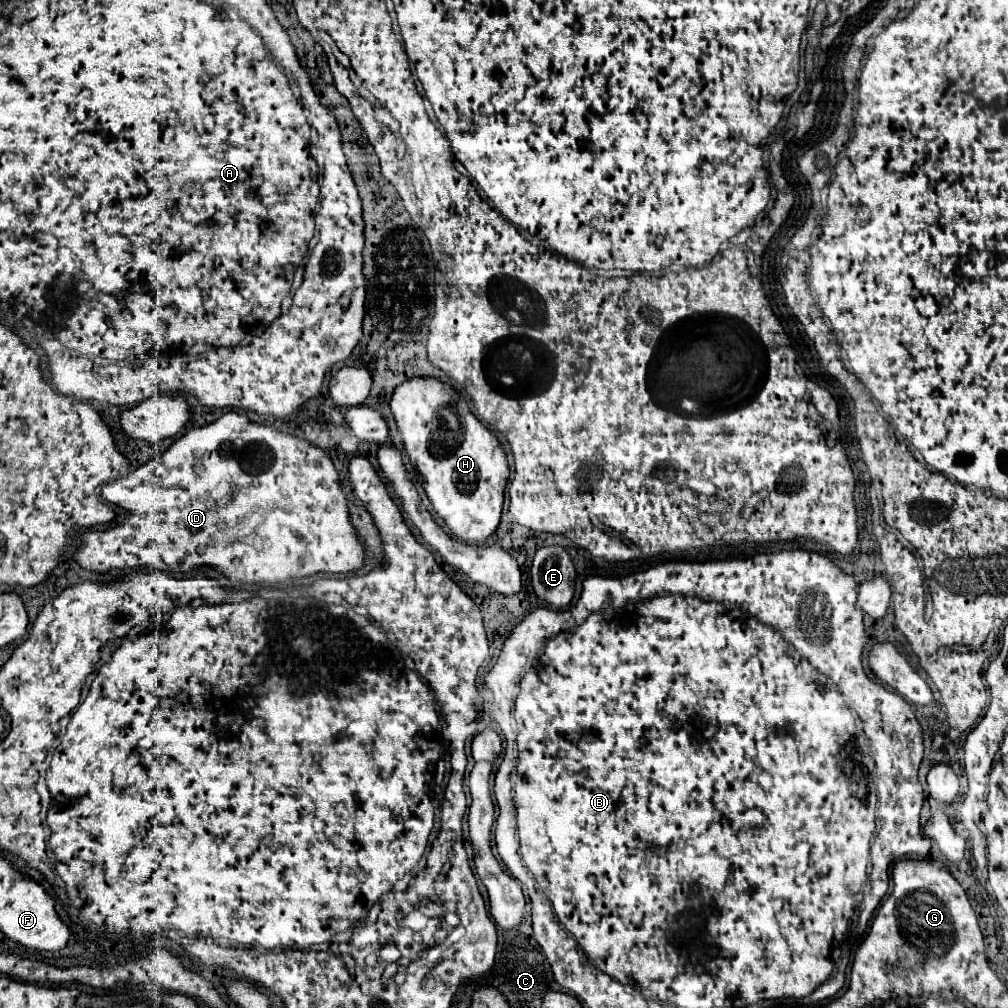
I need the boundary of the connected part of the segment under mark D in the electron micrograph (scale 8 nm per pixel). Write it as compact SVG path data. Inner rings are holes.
M229 411L223 417L219 417L217 421L205 425L205 427L197 427L187 431L179 441L175 441L163 455L159 455L157 459L151 459L149 463L141 465L139 469L135 469L133 473L129 473L127 477L115 479L113 483L107 483L101 487L101 495L103 499L107 499L109 503L121 507L124 511L124 517L119 525L111 527L109 531L87 531L83 535L83 547L73 555L73 559L83 565L89 571L97 571L97 573L105 573L109 569L125 569L125 567L153 567L157 571L166 571L168 573L177 573L177 571L191 571L193 567L199 565L211 565L215 569L219 569L223 575L227 575L233 581L239 583L281 583L287 579L297 579L297 577L307 577L307 575L315 575L315 573L349 573L355 571L363 565L363 547L355 535L355 529L349 521L349 513L347 513L347 497L341 489L339 483L339 475L329 459L329 455L325 451L321 451L319 447L297 439L293 435L285 435L279 433L271 427L265 425L257 425L251 423L245 415L237 413L237 411Z

